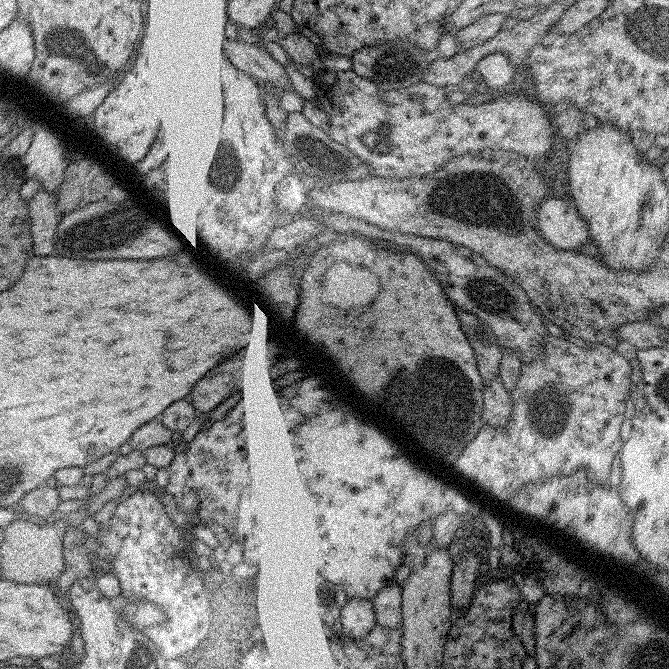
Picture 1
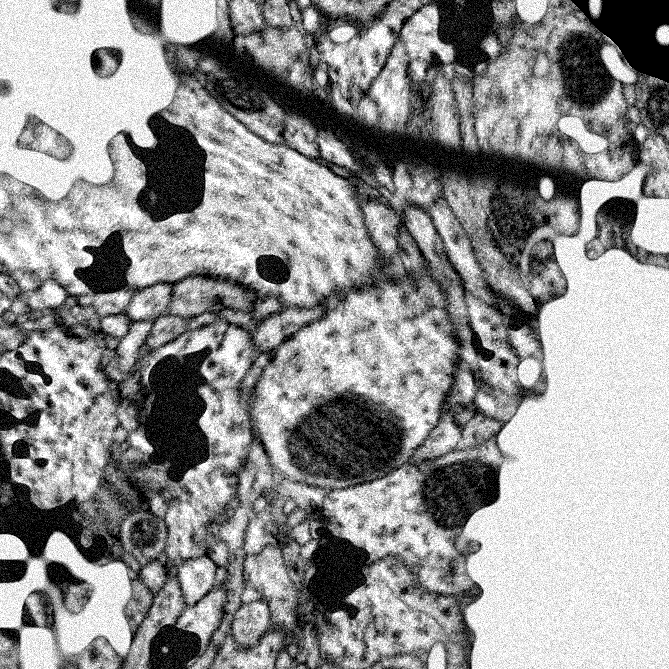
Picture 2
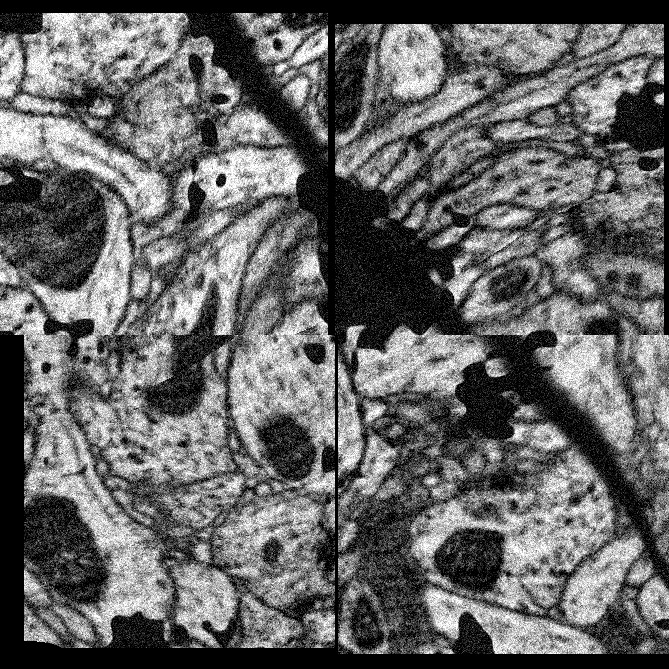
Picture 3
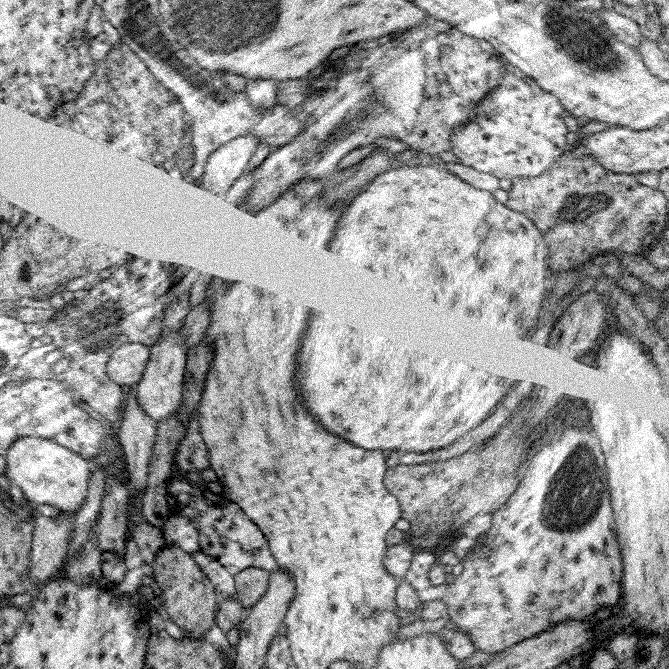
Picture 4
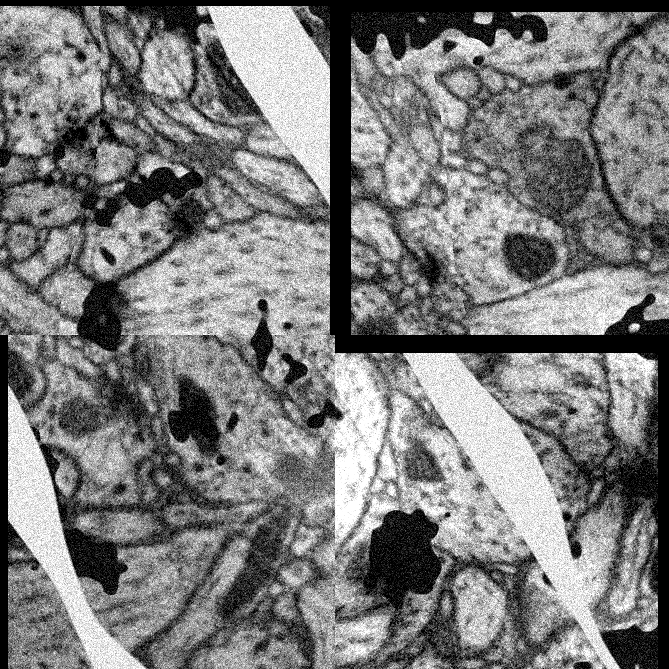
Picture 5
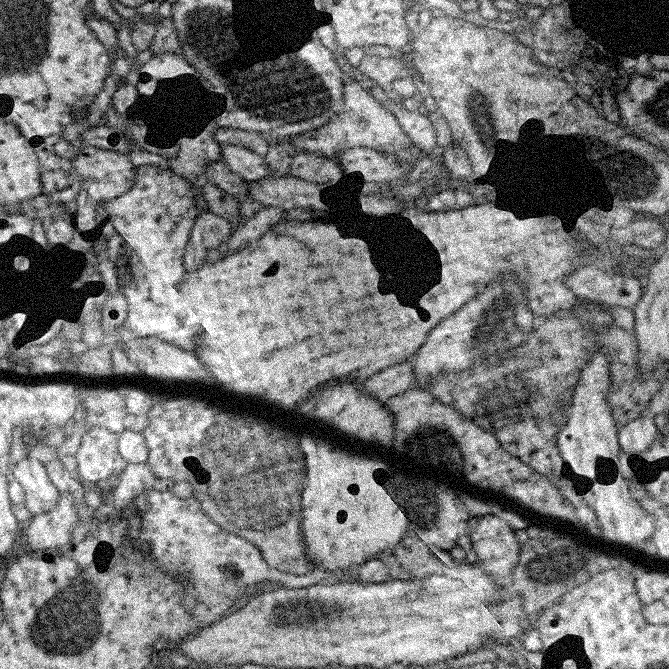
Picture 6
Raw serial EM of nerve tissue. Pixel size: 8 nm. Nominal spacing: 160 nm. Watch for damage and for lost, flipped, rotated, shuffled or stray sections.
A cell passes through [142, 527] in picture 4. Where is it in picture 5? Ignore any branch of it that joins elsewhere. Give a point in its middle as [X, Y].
[71, 160]

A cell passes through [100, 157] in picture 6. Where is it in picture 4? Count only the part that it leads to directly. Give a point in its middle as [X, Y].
[181, 532]

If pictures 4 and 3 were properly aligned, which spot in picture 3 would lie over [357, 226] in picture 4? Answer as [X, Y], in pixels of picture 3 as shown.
[280, 349]

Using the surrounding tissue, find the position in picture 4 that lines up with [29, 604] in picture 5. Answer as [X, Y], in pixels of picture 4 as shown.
[236, 352]

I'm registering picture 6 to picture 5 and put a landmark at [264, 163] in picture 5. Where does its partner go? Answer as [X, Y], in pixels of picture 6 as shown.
[278, 163]

